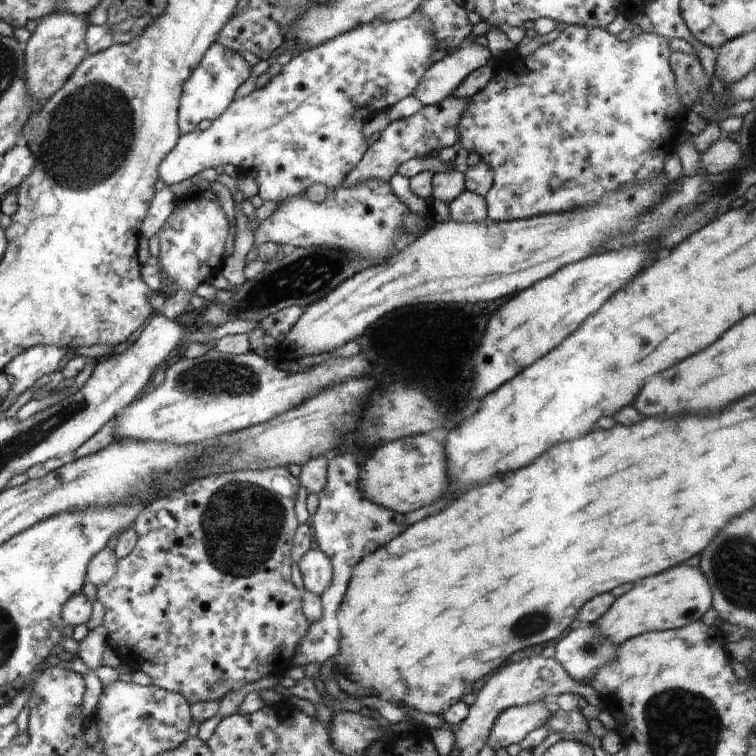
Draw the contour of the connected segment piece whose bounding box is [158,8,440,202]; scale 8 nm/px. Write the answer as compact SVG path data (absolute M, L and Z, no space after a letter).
M418 8L408 18L394 22L388 22L388 20L386 22L380 22L378 20L378 22L370 22L370 24L360 24L360 26L352 28L350 32L336 36L336 38L332 38L332 40L328 40L328 42L324 42L324 44L320 44L316 48L309 48L299 53L296 52L283 59L282 71L277 76L272 77L270 82L265 86L254 89L254 91L250 92L251 94L244 98L234 99L232 104L216 120L212 121L210 128L203 131L194 129L188 134L180 135L178 144L168 152L168 156L164 160L160 161L160 166L158 166L159 179L167 186L171 186L172 184L177 184L178 182L182 182L182 180L196 176L202 170L232 164L236 166L238 174L242 178L250 177L256 180L256 184L258 184L258 195L265 201L280 202L287 198L298 196L306 192L312 184L324 184L329 190L334 189L344 182L346 174L360 162L360 159L364 156L366 150L368 150L369 145L362 134L362 127L371 119L370 114L374 117L376 114L387 112L399 100L414 95L420 78L424 76L424 72L431 65L430 58L434 58L435 60L440 55L437 45L438 40L432 36L430 20Z

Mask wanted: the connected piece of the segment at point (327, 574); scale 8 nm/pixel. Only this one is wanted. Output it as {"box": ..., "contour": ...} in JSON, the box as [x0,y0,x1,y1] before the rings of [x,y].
{"box":[297,548,333,595],"contour":[[[310,548],[297,563],[305,590],[321,595],[333,578],[330,558],[320,548]]]}

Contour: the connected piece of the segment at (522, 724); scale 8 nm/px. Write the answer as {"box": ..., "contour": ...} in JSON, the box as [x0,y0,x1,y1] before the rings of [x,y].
{"box":[487,701,550,752],"contour":[[[542,701],[507,708],[496,718],[487,744],[494,752],[500,748],[506,749],[510,744],[518,744],[529,732],[548,722],[550,714]]]}

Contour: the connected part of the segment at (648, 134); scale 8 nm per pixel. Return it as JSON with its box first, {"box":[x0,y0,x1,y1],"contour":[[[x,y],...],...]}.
{"box":[458,26,689,221],"contour":[[[566,26],[560,36],[553,42],[540,46],[530,56],[522,56],[513,48],[494,58],[495,72],[488,84],[471,96],[466,110],[458,124],[458,142],[470,152],[477,151],[480,161],[490,166],[493,172],[492,188],[485,196],[487,218],[493,221],[511,221],[536,218],[545,214],[564,214],[572,210],[584,210],[598,204],[606,194],[624,190],[630,184],[644,182],[656,174],[664,174],[664,159],[672,153],[686,131],[686,120],[689,109],[680,102],[676,90],[675,74],[670,68],[669,40],[654,33],[642,33],[630,40],[622,41],[605,28],[588,28],[588,26]]]}

